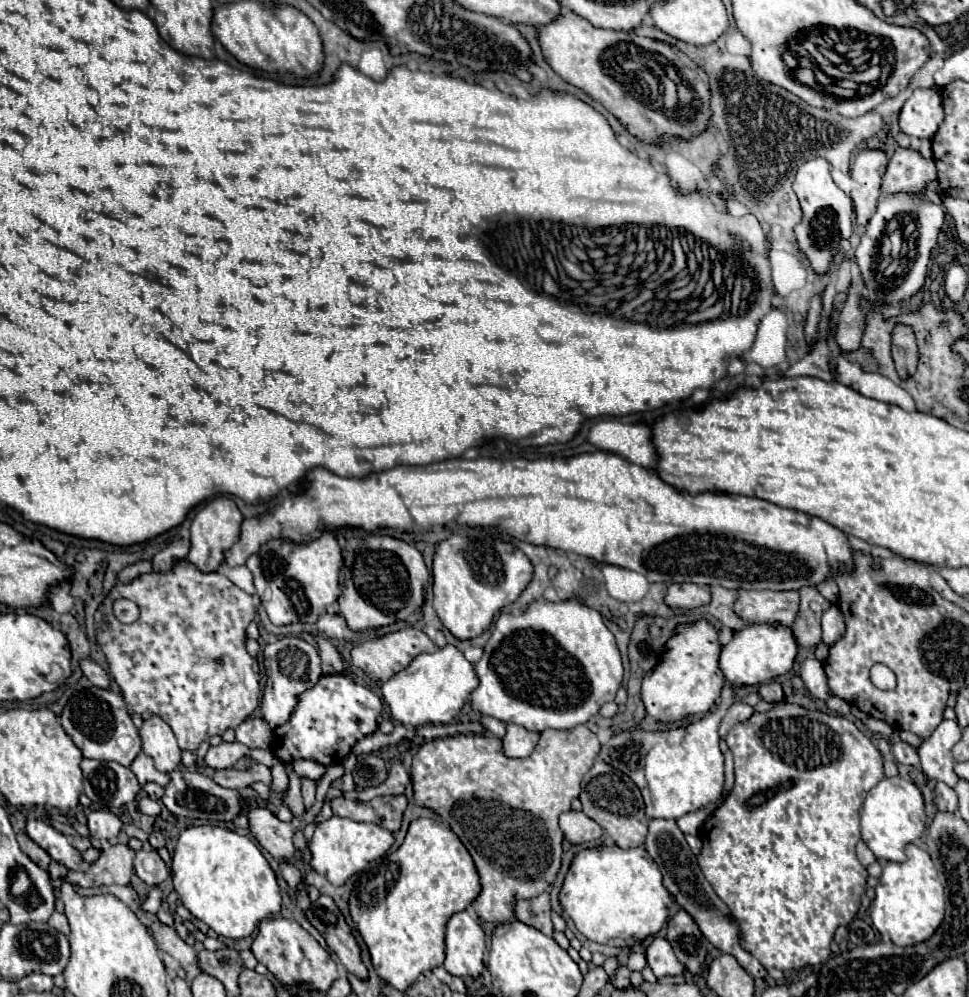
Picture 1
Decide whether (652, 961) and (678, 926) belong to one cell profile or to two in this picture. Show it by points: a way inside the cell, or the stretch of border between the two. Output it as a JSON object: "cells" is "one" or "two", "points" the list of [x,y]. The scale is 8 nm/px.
{"cells":"two","points":[[664,935],[671,944],[677,959],[686,969],[686,973]]}

